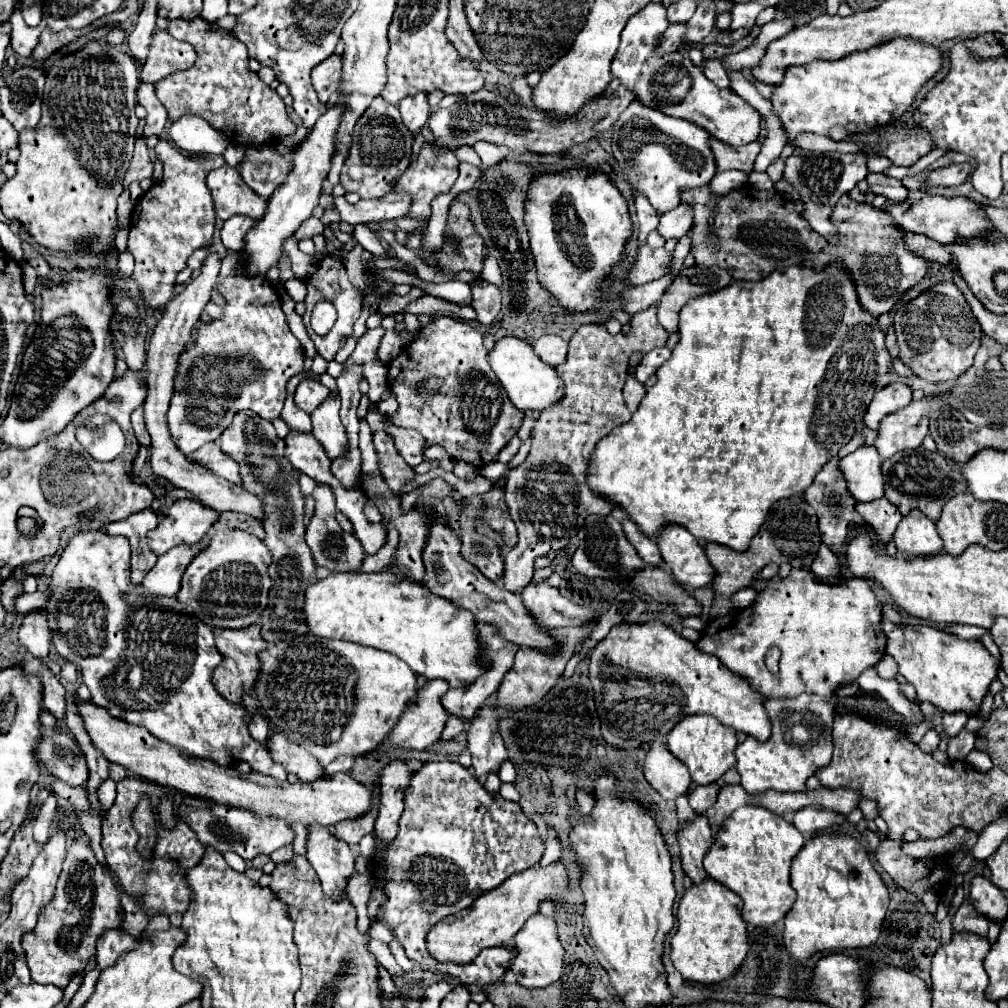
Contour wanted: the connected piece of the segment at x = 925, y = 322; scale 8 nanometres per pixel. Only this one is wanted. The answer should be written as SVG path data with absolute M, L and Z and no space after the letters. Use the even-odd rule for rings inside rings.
M938 282L930 290L922 292L918 298L910 300L894 314L894 328L896 328L896 344L900 348L898 358L920 378L932 384L940 382L954 382L962 372L972 366L974 354L982 340L982 330L976 318L972 316L970 306L966 304L962 292L956 288L954 282Z

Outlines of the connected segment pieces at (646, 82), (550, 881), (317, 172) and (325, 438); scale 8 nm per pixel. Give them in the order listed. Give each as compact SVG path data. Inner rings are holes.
M648 4L640 12L636 12L622 30L620 48L612 60L612 76L620 82L620 86L632 90L636 98L642 100L642 104L648 104L648 108L656 108L658 112L664 112L666 116L672 118L688 120L704 128L714 138L732 146L754 142L760 134L758 110L746 104L730 88L714 86L704 76L704 70L692 64L688 58L682 58L682 62L678 62L670 58L670 54L660 56L660 52L656 52L668 26L670 22L666 16L666 8L662 4ZM666 72L668 78L658 78L664 76Z
M550 864L546 868L528 868L510 876L500 888L492 892L484 892L472 904L472 908L464 908L460 914L446 916L440 924L432 926L426 936L426 946L432 958L448 964L468 964L472 962L482 948L488 946L506 946L514 940L514 934L524 926L524 922L538 912L538 904L544 898L560 900L560 892L566 888L568 876L562 864Z
M340 96L334 106L326 108L326 112L314 124L308 138L292 150L292 154L290 154L292 156L292 172L288 172L288 180L284 184L280 184L280 188L276 188L276 192L268 198L268 208L266 208L264 216L260 220L256 220L254 228L246 234L246 242L242 248L242 254L244 254L242 268L244 268L246 276L266 274L272 266L276 266L282 256L284 240L288 240L298 230L298 226L306 218L312 216L314 208L318 206L322 182L328 176L332 156L336 150L336 132L340 128L342 108L344 108L344 96Z
M328 394L328 398L310 414L312 416L312 434L324 446L330 458L338 458L346 452L348 440L344 426L338 416L340 410L340 396Z

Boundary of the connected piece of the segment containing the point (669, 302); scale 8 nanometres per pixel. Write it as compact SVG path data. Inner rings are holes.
M690 266L682 268L682 272L674 278L674 282L668 286L664 292L660 304L658 304L658 322L668 330L676 332L678 330L678 312L680 308L702 294L718 292L726 288L732 282L732 276L728 270L718 268L718 266Z

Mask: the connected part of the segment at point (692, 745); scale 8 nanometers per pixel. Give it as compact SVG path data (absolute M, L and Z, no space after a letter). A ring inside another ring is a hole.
M710 715L686 716L666 736L666 744L668 744L670 752L688 766L692 782L696 782L696 784L710 784L710 782L718 780L726 770L736 766L736 758L734 758L736 732L732 728L720 724L716 718L712 718Z

